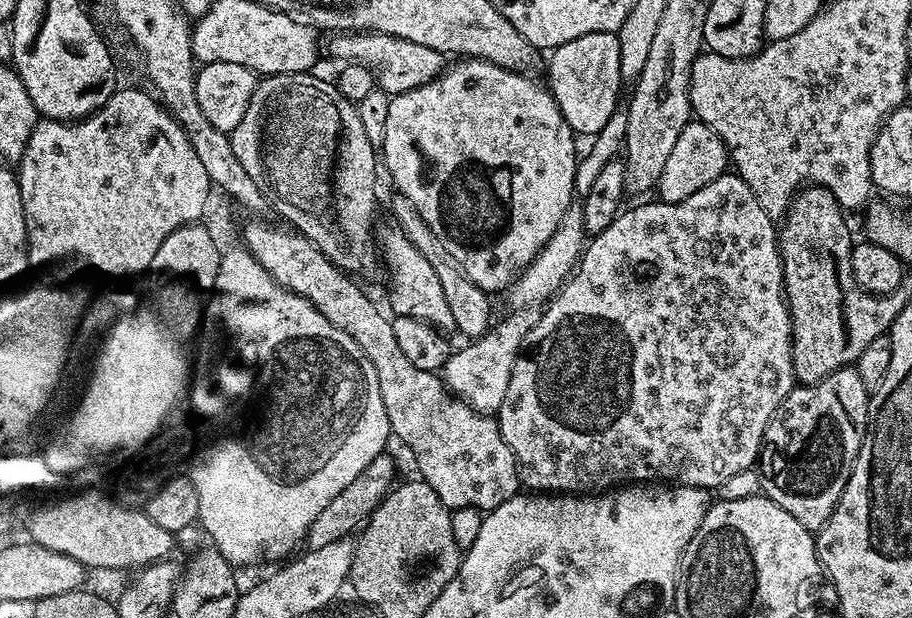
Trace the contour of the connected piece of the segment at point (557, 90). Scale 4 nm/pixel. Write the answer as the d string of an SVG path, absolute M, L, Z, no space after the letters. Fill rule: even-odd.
M615 32L582 34L565 44L551 49L552 61L548 64L548 84L564 121L573 133L581 137L595 137L618 111L616 99L620 96L620 48ZM581 132L581 133L580 133Z

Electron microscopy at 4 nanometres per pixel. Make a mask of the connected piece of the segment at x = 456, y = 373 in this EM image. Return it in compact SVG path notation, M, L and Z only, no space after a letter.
M521 303L505 320L497 322L475 342L465 343L464 349L455 351L444 364L442 376L456 389L472 406L485 414L499 411L506 398L506 386L510 386L510 374L516 365L516 357L524 347L526 334L534 330L540 321L542 311L539 303Z

